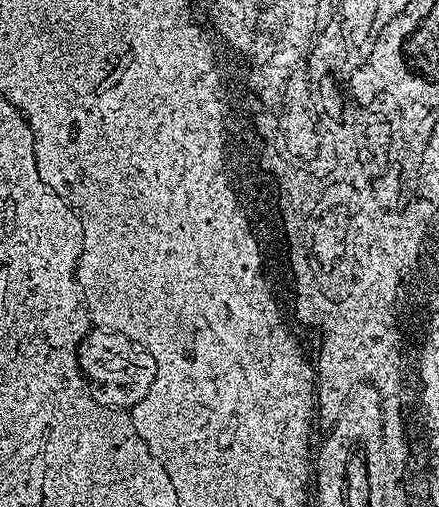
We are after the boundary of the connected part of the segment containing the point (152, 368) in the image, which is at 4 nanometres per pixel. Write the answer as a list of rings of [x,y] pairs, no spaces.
[[[90,327],[77,347],[77,357],[87,390],[103,406],[133,410],[152,388],[154,391],[159,376],[158,359],[132,336],[119,334],[110,328]]]

